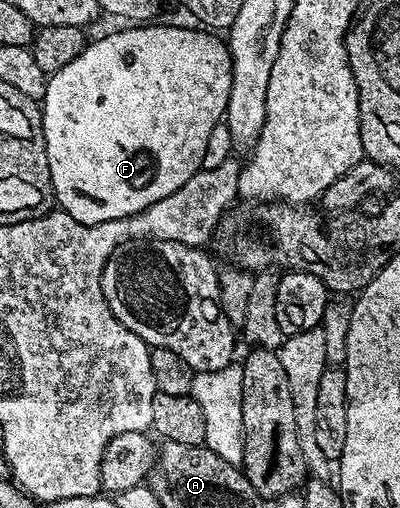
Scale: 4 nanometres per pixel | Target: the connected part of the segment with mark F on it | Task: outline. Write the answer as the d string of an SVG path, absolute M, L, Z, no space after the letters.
M135 23L130 27L119 27L123 29L101 38L100 41L92 40L71 63L67 63L65 67L61 67L59 71L47 78L47 90L43 96L41 108L45 147L49 159L49 175L53 183L55 200L62 212L86 225L128 217L157 203L157 199L165 199L165 195L173 195L173 191L177 191L181 183L185 183L194 173L199 172L205 155L205 143L209 143L209 135L213 127L217 127L224 120L231 90L231 52L227 49L226 40L214 32L204 31L199 27L182 29L179 25L159 24Z

